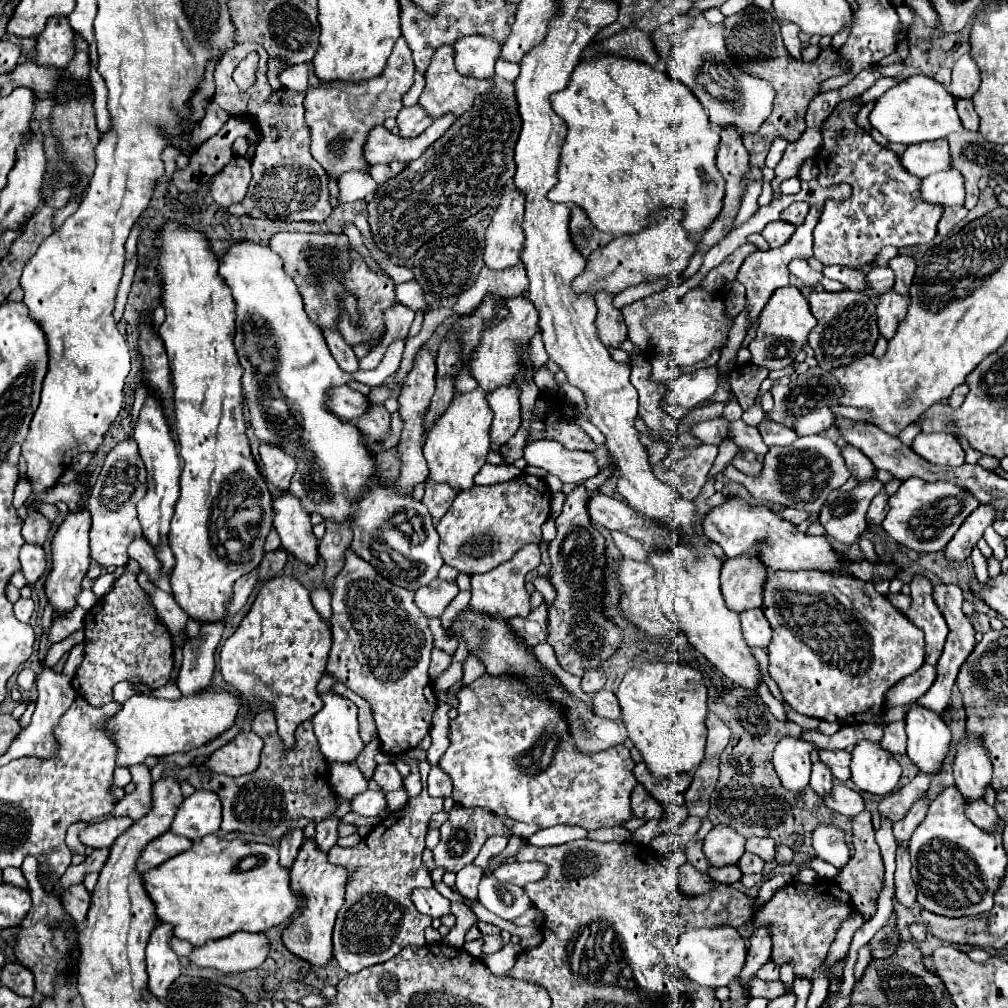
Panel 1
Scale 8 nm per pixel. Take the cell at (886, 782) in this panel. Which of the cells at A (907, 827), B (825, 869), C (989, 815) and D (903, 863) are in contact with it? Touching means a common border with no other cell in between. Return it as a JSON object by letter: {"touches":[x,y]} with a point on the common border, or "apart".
{"A":"apart","B":"apart","C":"apart","D":"apart"}

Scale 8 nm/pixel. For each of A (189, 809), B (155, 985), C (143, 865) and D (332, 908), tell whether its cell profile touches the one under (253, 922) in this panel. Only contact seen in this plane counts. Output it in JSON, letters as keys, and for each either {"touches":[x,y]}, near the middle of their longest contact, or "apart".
{"A":{"touches":[207,835]},"B":{"touches":[169,924]},"C":{"touches":[170,858]},"D":{"touches":[293,887]}}

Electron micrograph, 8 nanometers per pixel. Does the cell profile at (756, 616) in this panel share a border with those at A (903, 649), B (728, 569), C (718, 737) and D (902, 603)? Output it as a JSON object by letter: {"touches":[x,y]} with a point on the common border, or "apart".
{"A":{"touches":[769,624]},"B":{"touches":[749,609]},"C":"apart","D":"apart"}

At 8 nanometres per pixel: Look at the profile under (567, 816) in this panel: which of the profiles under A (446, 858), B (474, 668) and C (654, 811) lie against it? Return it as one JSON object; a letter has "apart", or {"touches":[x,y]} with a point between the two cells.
{"A":{"touches":[476,808]},"B":{"touches":[475,679]},"C":{"touches":[630,798]}}

